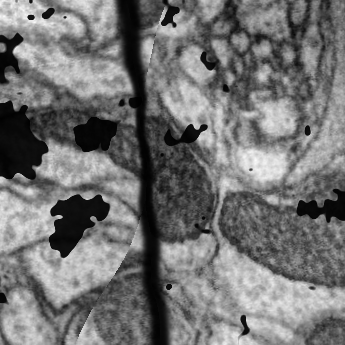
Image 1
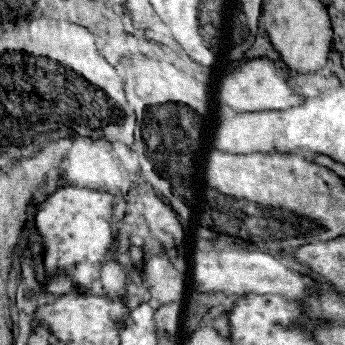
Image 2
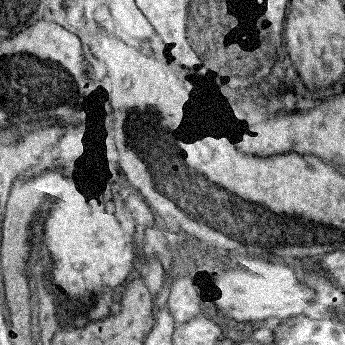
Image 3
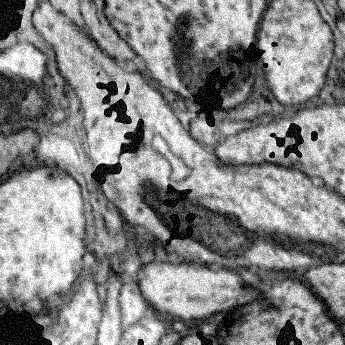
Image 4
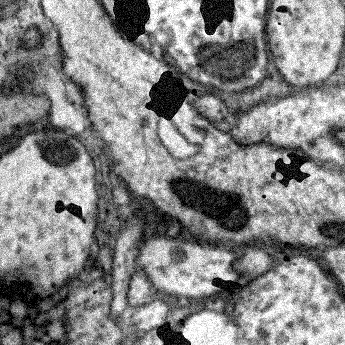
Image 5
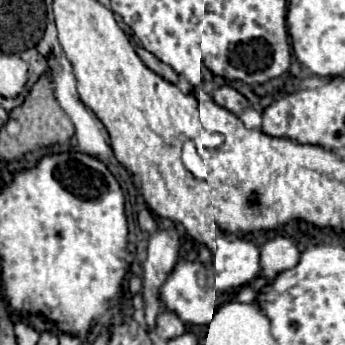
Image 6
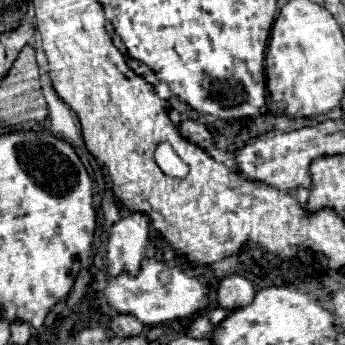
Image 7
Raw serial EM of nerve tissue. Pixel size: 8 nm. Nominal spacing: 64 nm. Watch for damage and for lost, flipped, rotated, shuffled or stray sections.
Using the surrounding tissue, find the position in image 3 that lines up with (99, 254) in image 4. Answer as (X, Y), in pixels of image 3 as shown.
(153, 257)

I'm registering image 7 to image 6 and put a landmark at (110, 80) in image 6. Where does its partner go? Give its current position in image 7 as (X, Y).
(87, 72)

